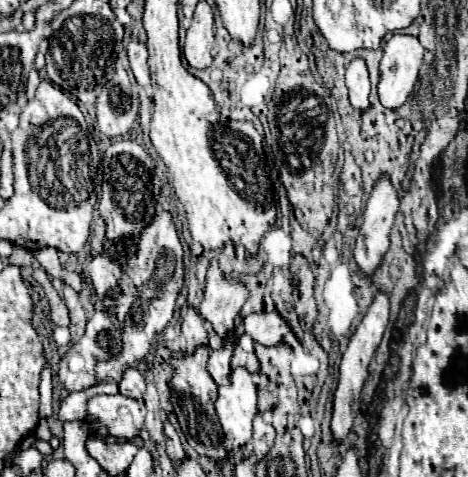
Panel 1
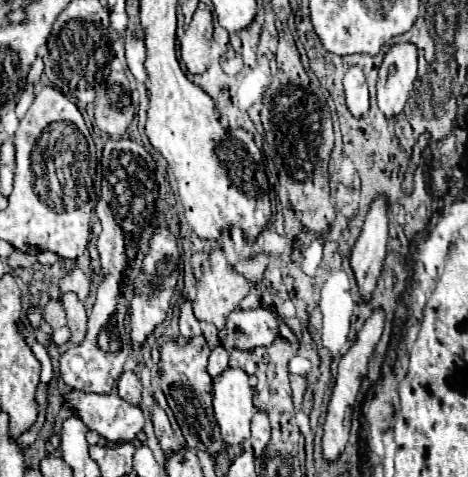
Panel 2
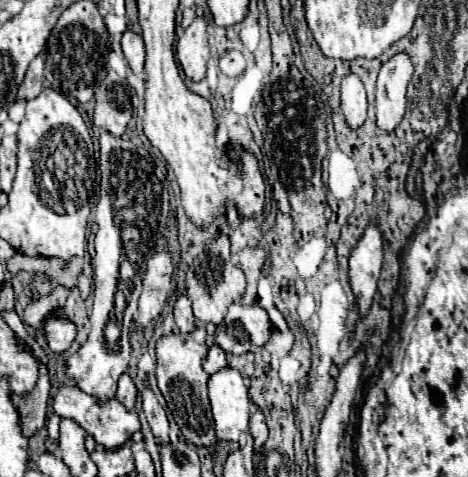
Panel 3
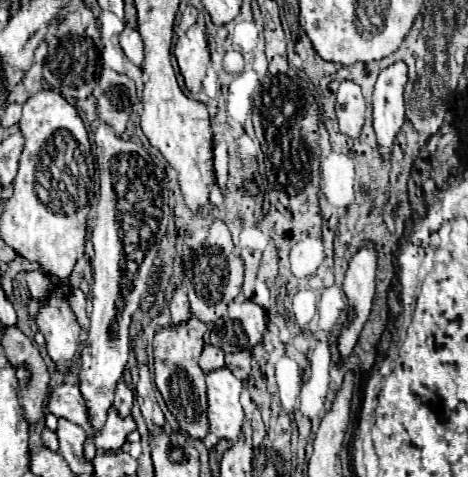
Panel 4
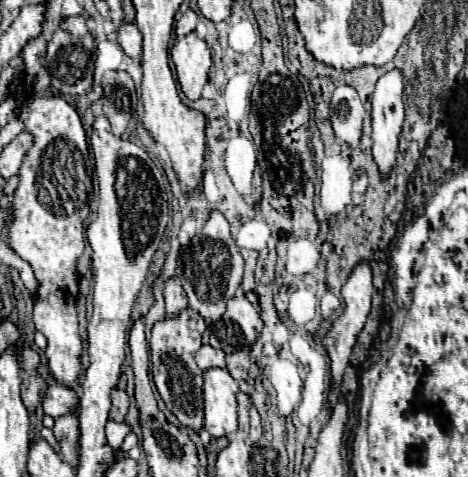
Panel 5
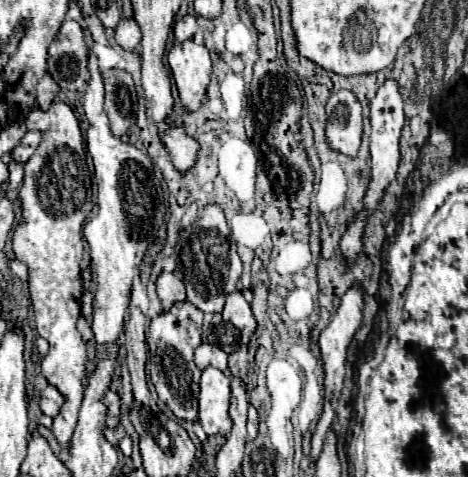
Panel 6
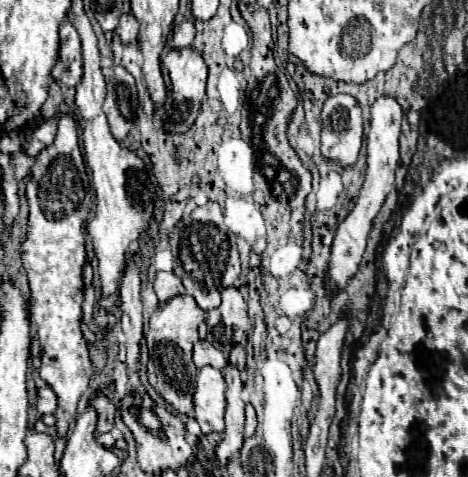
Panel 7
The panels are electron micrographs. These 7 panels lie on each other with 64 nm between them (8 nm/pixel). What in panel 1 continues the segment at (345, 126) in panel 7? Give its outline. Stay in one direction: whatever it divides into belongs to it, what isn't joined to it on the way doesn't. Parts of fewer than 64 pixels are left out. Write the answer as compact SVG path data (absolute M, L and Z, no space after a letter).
M354 58L346 68L346 86L350 90L350 104L358 110L366 110L370 106L370 78L366 62L362 58Z

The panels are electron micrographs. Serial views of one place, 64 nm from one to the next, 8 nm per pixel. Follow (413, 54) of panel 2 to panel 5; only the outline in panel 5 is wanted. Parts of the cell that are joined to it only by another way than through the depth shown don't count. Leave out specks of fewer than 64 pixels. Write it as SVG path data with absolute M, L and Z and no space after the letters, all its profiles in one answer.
M394 68L380 76L376 82L376 90L372 96L372 152L374 160L380 168L382 174L390 174L394 164L396 164L396 148L398 148L398 136L402 132L402 122L404 122L404 102L402 102L402 88L404 88L404 76L400 68Z

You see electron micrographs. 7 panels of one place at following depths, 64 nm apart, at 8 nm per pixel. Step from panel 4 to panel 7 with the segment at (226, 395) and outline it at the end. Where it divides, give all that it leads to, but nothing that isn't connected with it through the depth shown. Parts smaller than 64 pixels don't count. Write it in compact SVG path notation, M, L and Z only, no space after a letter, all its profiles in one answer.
M204 366L196 378L194 394L194 418L198 420L204 434L224 430L224 410L226 410L226 382L220 370Z

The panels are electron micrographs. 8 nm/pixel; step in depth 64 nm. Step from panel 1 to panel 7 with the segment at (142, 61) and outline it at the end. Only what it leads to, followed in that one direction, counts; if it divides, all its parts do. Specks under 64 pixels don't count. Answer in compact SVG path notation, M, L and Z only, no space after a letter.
M124 14L122 18L120 18L120 24L118 24L118 28L116 28L116 34L118 34L118 38L120 38L120 42L122 44L132 44L132 42L136 42L136 38L138 38L138 20L132 16L132 14Z

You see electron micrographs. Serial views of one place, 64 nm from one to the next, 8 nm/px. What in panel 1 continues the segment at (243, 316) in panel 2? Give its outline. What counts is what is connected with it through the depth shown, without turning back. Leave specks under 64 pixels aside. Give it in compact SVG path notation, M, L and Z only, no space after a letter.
M260 312L260 314L252 314L246 320L240 322L244 328L244 334L252 336L256 342L264 344L264 346L276 346L284 340L284 336L288 332L292 332L290 324L278 314L268 314L268 312Z

